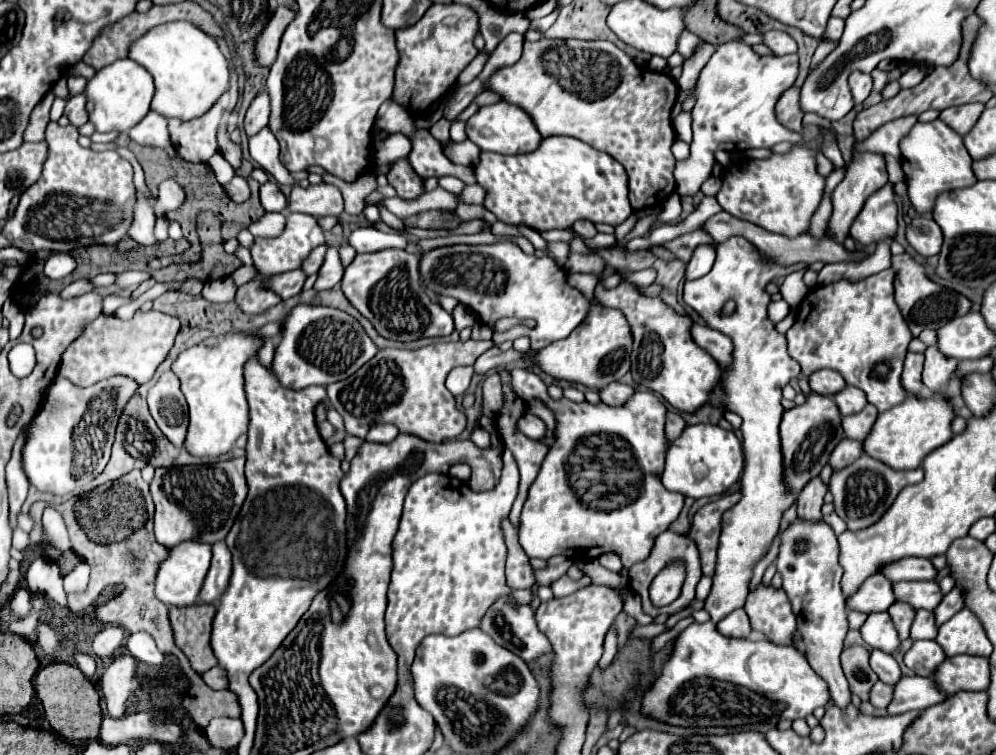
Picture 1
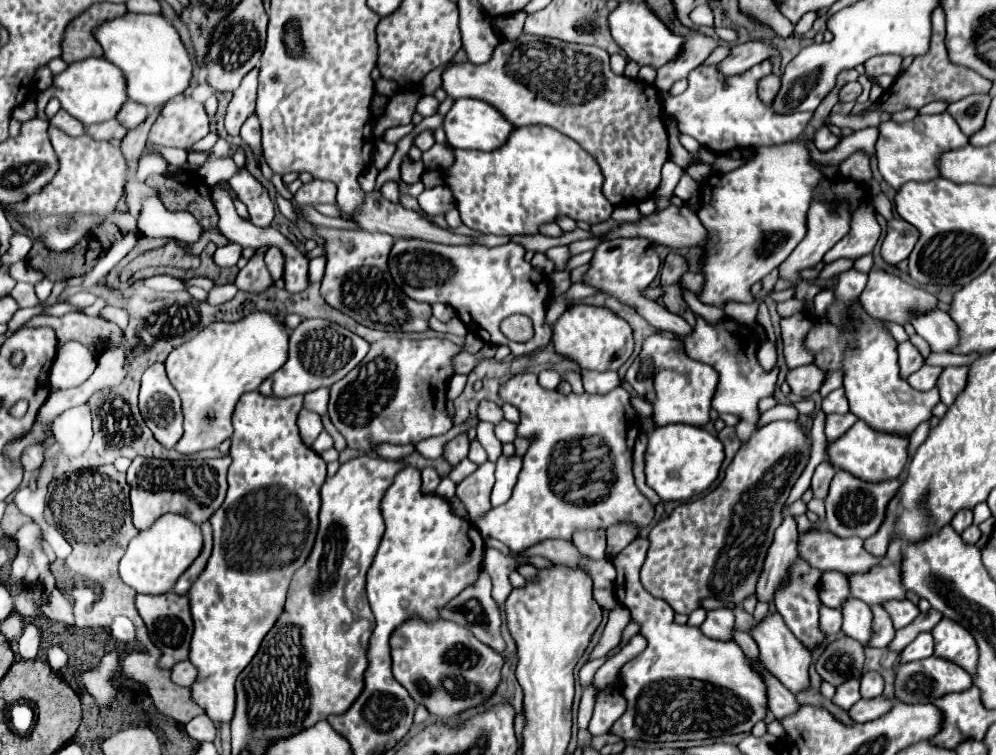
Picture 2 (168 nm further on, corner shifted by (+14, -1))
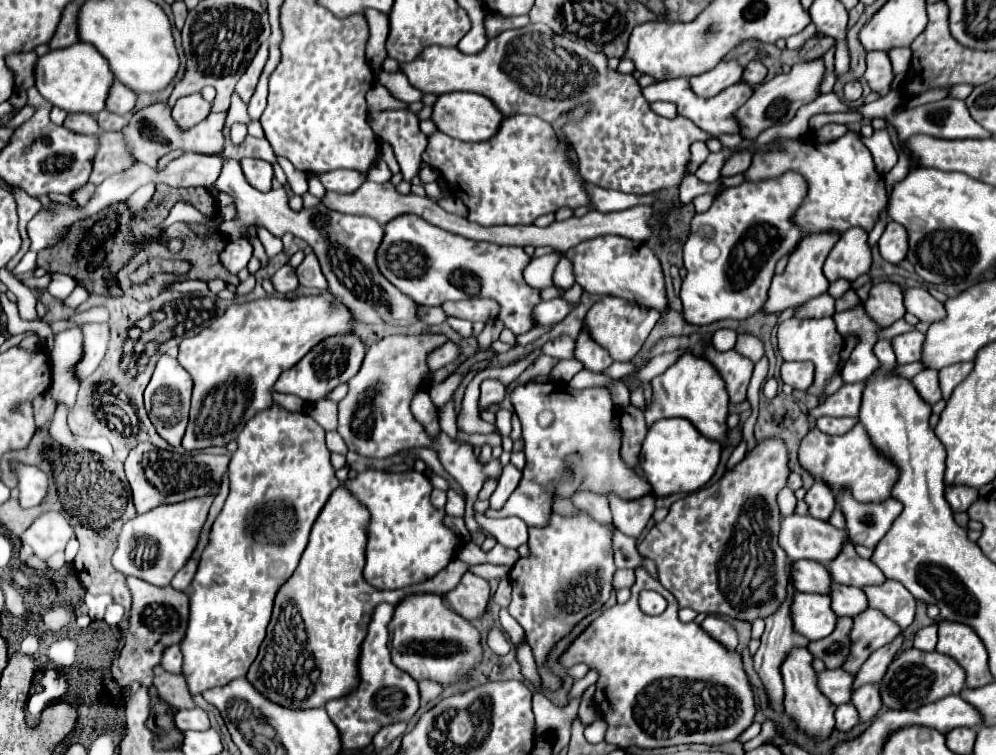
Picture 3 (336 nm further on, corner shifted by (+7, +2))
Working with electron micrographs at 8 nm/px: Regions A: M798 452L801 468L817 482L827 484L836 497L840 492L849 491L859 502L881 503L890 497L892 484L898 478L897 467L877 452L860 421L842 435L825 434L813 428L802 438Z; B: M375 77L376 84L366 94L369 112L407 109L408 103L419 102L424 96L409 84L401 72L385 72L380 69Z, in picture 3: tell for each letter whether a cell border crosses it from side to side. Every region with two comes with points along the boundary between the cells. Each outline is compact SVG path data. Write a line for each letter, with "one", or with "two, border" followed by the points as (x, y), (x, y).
A: one
B: two, border (376, 84), (379, 83), (397, 99), (407, 103)

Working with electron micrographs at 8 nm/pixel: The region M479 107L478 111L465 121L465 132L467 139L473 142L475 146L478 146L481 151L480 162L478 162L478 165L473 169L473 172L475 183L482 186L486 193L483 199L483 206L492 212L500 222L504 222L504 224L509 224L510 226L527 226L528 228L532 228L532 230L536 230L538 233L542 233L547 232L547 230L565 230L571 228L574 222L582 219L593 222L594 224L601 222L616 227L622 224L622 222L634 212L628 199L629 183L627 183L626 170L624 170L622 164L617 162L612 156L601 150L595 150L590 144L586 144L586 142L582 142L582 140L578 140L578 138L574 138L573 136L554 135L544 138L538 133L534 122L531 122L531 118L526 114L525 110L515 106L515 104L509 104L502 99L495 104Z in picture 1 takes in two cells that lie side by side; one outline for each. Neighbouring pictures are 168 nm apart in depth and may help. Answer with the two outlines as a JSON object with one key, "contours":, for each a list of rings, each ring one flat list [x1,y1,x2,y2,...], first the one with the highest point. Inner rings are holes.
{"contours":[[[500,99,500,102,479,106,478,111,465,121,467,139,480,151,496,152,502,155,525,154,536,150,542,137,525,110]],[[573,136,542,137,536,150,518,155,502,155,496,152,481,151,480,162,473,169,475,183,485,190,483,206,500,222,510,226,527,226,538,233,547,230,571,228,577,220,609,224,616,227,622,224,634,211,628,199,627,174,620,162,612,156,595,150,594,147]]]}

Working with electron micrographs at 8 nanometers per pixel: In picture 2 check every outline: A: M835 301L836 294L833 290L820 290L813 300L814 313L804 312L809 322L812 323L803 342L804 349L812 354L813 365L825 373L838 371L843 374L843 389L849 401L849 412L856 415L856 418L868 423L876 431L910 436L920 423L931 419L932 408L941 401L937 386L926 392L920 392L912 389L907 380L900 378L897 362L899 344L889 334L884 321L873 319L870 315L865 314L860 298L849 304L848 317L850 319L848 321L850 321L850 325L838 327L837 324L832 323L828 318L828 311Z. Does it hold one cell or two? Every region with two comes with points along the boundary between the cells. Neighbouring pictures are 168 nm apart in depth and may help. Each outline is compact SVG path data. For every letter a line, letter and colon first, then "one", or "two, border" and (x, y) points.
A: one

